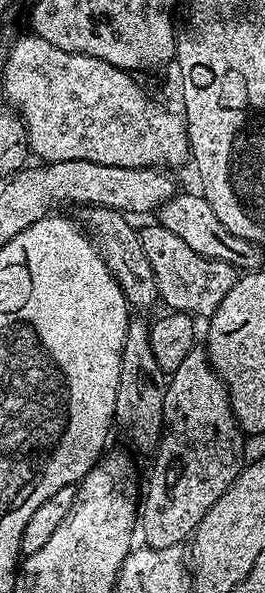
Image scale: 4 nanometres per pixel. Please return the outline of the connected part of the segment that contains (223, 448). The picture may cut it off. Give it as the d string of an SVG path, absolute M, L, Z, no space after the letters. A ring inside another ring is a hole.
M194 346L183 358L179 370L169 377L163 394L163 426L161 441L152 457L153 469L149 472L149 485L144 485L143 499L139 504L139 536L146 548L175 548L184 545L192 537L199 522L223 498L223 494L235 482L247 463L245 457L246 433L237 425L231 410L229 391L219 374L209 362L204 347Z

